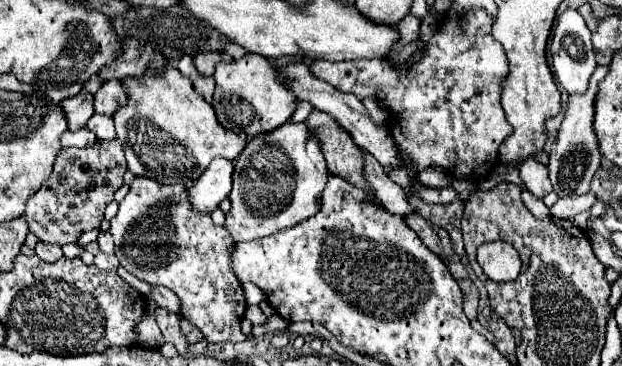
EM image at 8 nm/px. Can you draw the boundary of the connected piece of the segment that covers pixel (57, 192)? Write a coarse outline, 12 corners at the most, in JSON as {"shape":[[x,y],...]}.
{"shape":[[119,139],[61,149],[27,201],[41,243],[99,229],[127,171]]}

